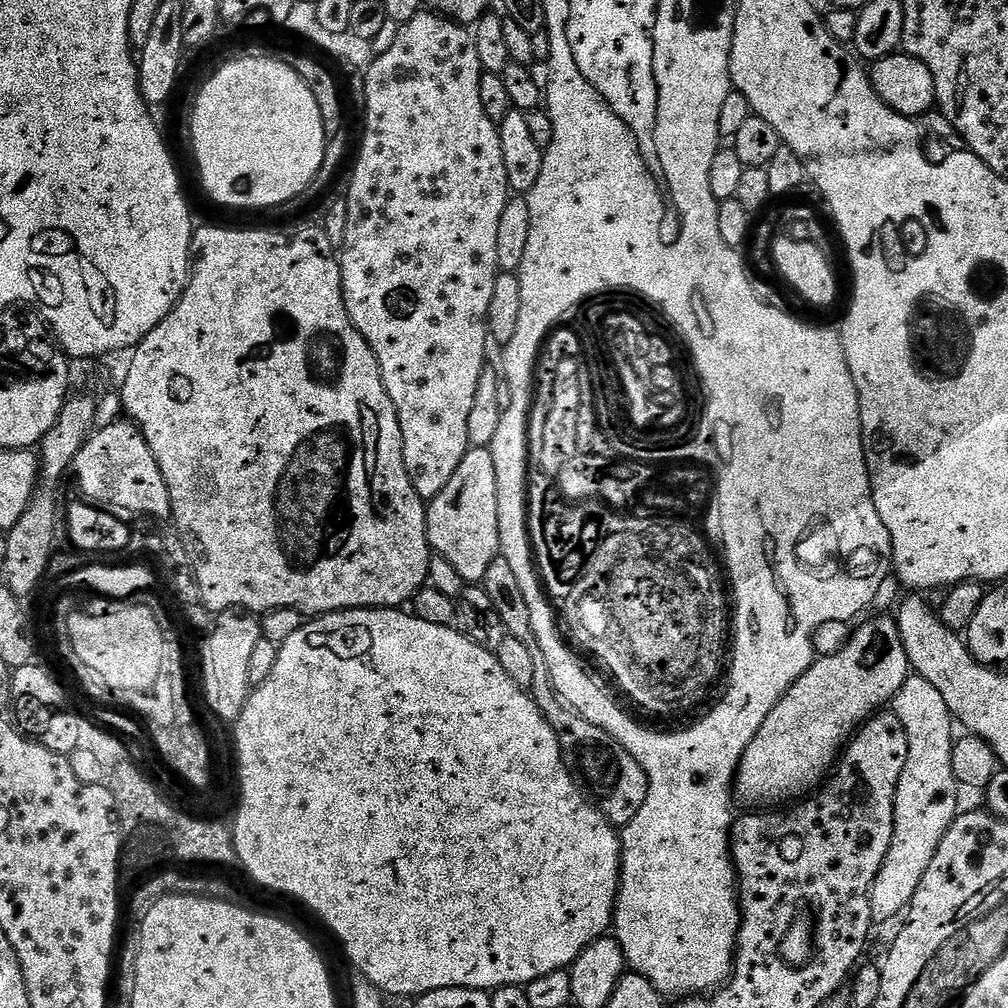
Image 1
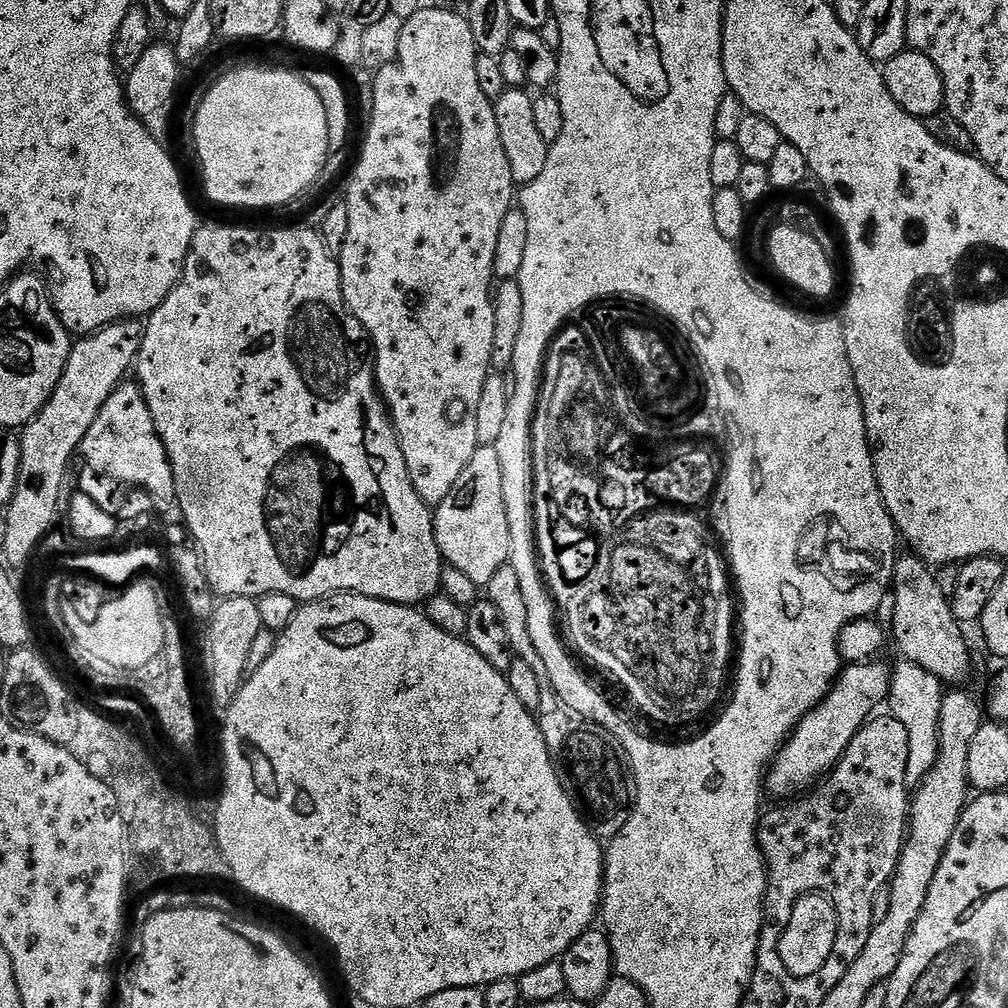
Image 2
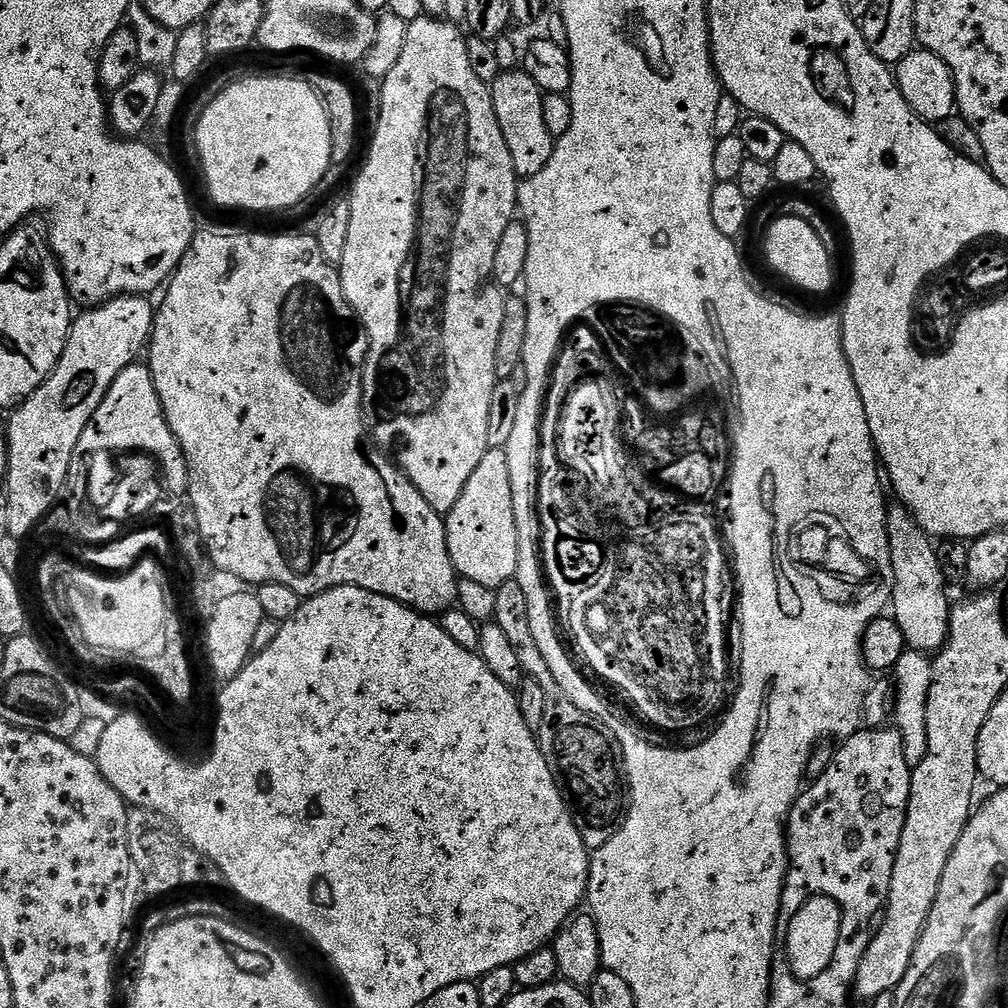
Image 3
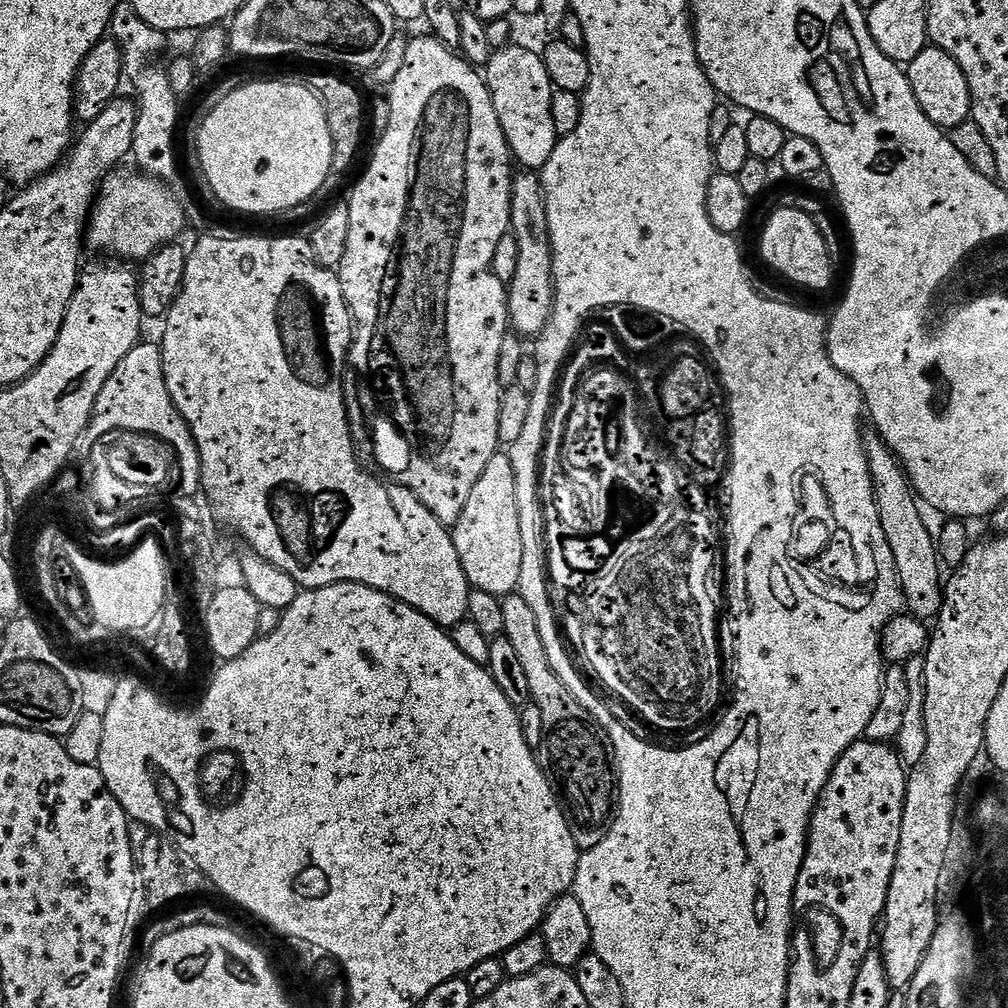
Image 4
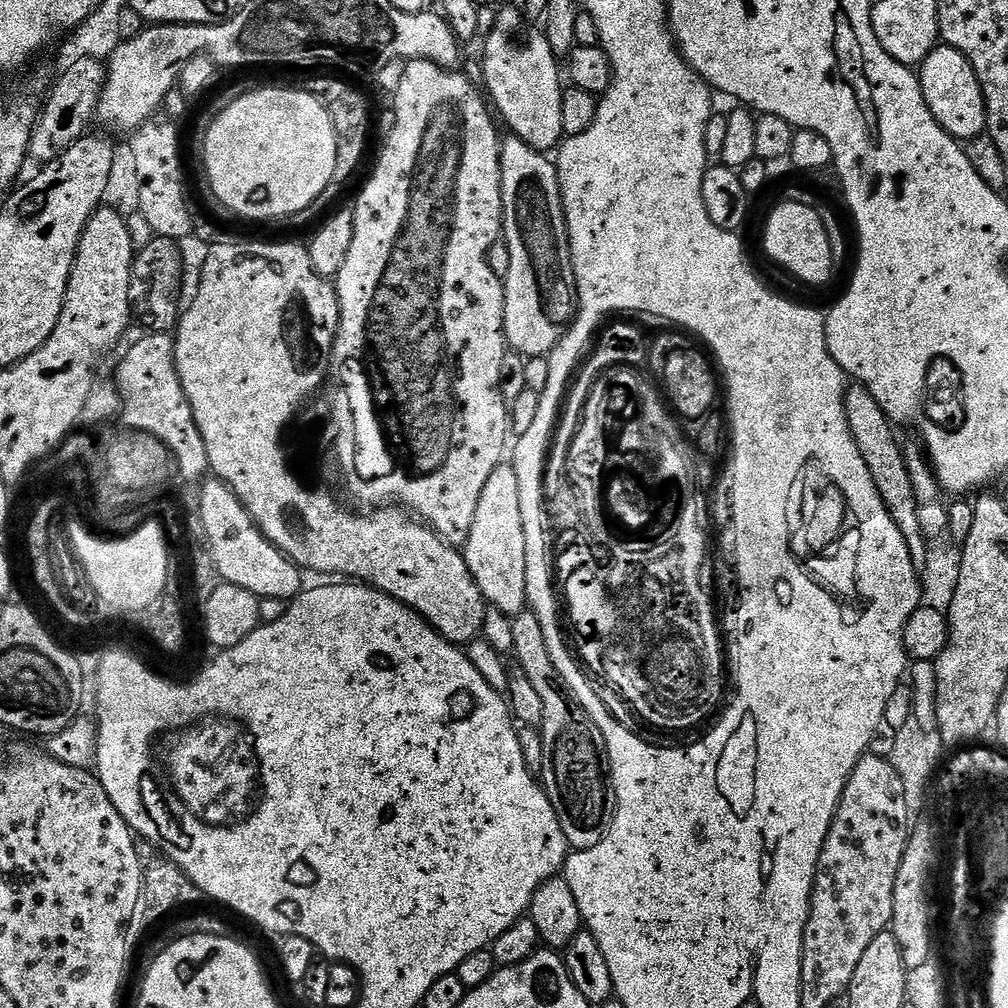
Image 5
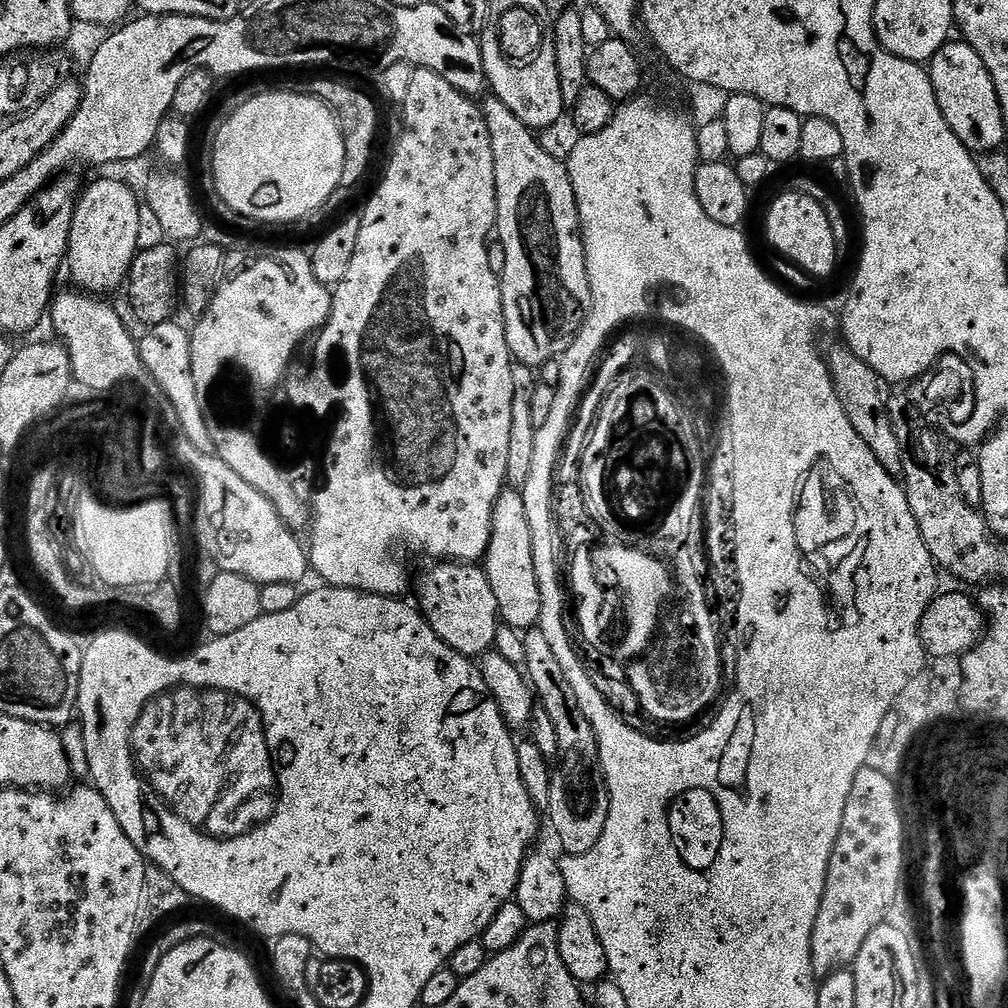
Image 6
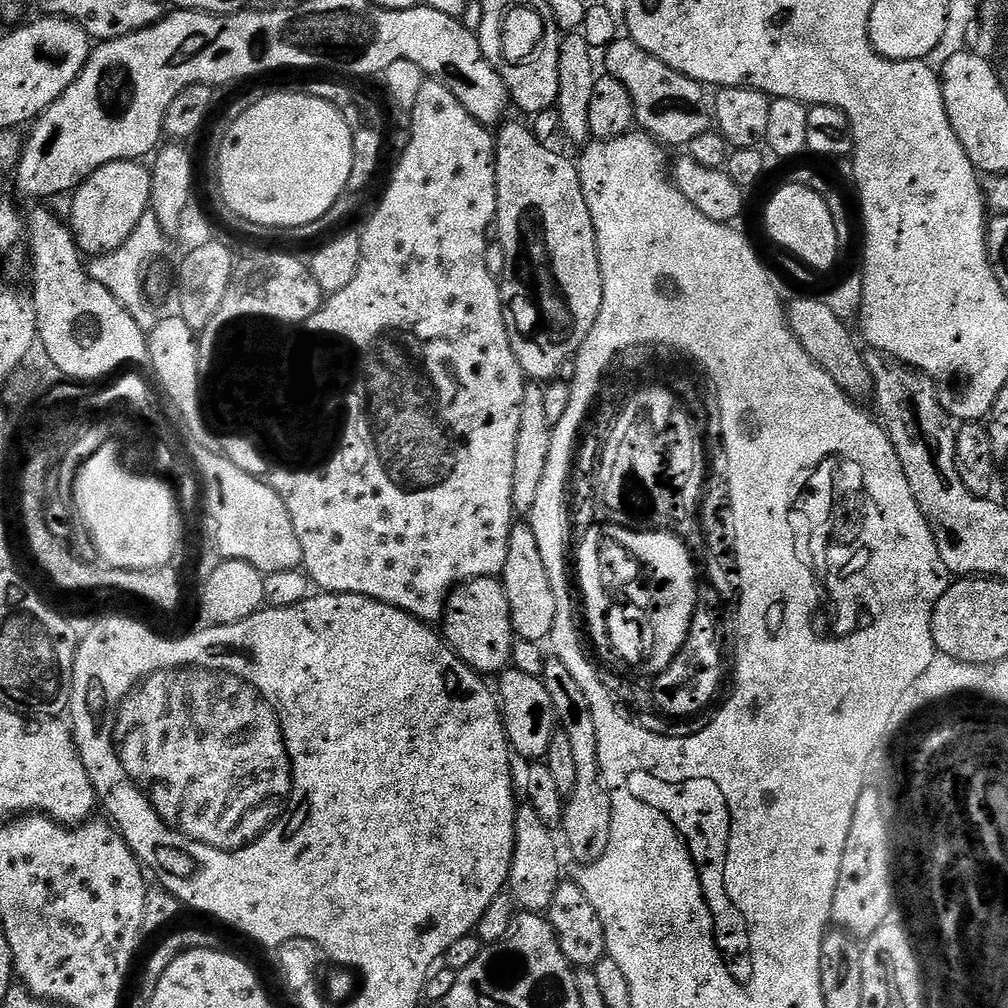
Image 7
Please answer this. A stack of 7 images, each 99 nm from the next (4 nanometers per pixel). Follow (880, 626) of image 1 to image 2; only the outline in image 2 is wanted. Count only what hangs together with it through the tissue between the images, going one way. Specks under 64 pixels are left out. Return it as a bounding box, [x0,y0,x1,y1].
[766,663,890,798]

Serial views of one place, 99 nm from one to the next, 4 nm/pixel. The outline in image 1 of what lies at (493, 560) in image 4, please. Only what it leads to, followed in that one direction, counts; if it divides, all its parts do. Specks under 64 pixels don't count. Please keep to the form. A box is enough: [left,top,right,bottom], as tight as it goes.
[426,447,500,586]

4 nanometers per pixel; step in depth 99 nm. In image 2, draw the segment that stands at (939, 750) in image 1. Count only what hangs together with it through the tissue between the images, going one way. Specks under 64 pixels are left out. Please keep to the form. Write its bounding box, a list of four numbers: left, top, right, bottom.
[888,659,944,784]

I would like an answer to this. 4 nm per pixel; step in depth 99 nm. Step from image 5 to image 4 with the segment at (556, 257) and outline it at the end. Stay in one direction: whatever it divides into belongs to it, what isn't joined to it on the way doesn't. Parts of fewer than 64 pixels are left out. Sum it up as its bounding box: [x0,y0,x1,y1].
[507,170,554,337]

